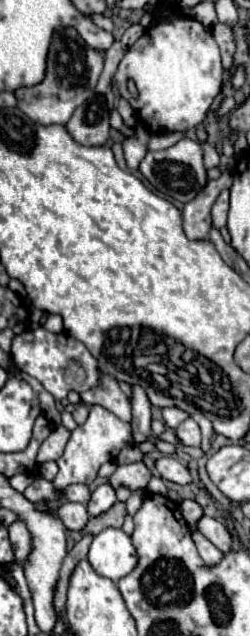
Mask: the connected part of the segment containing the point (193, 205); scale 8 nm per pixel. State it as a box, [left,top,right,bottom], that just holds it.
[183,174,233,240]

